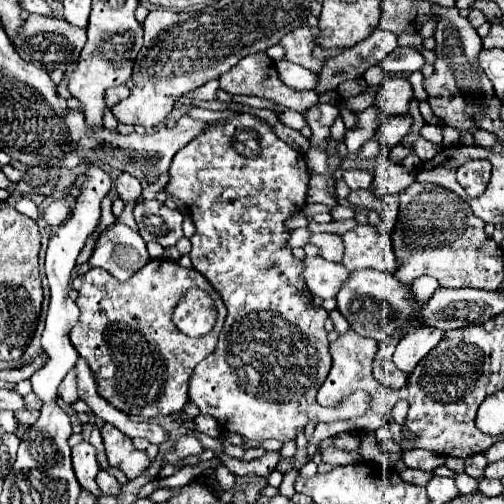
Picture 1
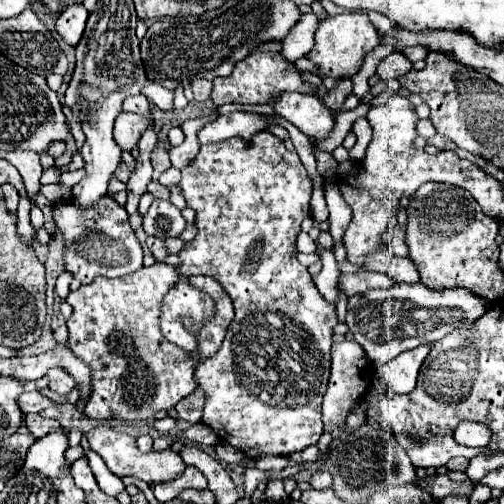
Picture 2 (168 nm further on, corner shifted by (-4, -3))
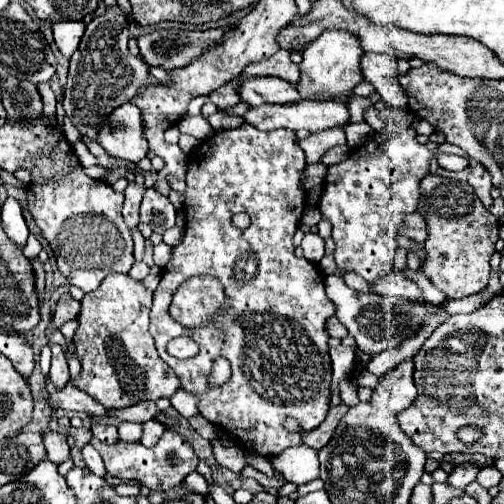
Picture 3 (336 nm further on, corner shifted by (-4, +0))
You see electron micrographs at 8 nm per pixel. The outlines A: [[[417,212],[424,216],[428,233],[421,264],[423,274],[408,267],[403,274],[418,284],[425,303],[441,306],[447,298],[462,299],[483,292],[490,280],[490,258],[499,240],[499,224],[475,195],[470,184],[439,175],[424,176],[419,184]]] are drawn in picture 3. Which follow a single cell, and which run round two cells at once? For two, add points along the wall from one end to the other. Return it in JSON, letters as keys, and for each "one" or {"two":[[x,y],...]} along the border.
{"A":{"two":[[422,274],[435,286],[446,298]]}}

